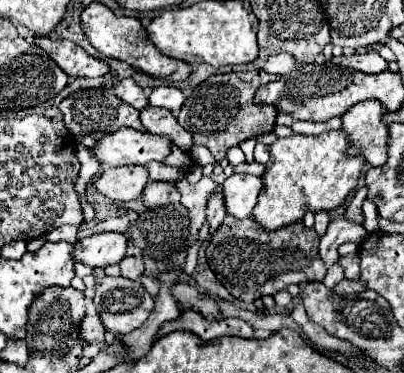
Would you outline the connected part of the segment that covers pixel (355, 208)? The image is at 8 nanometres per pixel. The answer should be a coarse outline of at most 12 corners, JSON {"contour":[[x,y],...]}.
{"contour":[[367,187],[354,195],[345,212],[348,220],[363,225],[361,209],[366,200]]}

